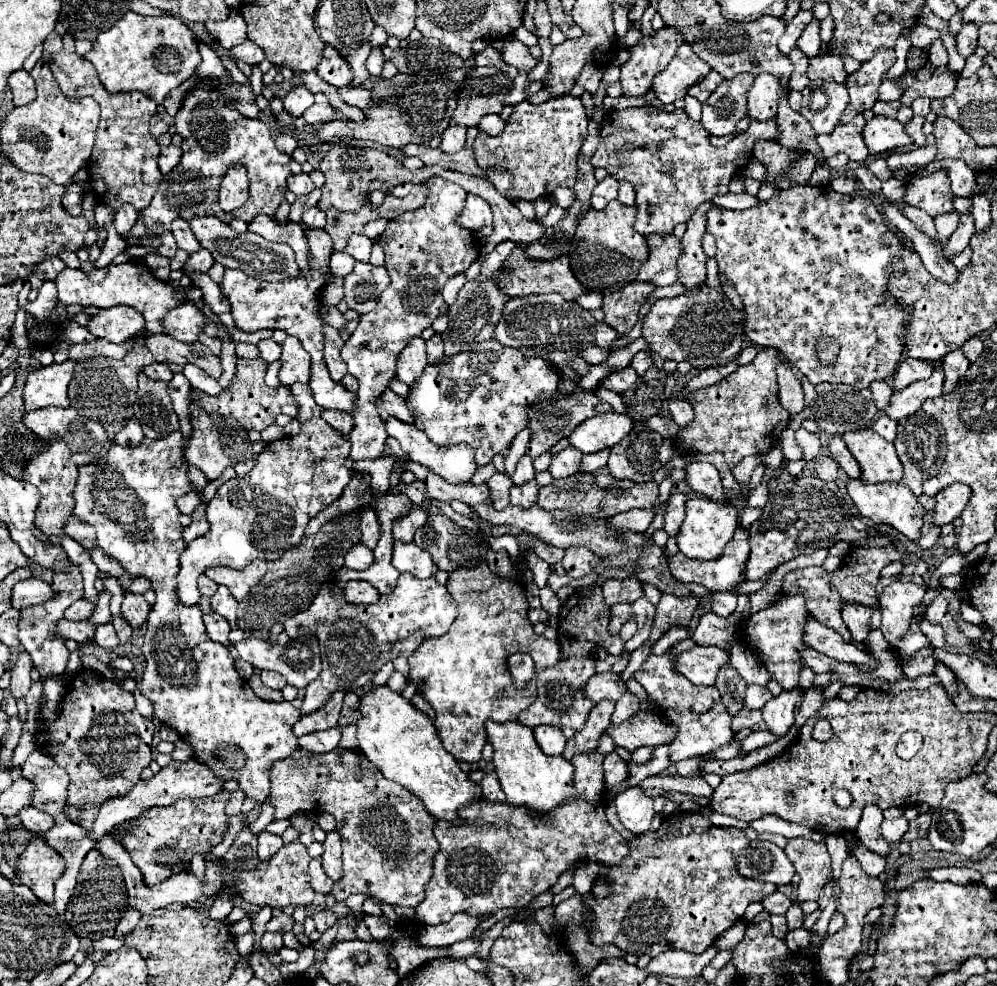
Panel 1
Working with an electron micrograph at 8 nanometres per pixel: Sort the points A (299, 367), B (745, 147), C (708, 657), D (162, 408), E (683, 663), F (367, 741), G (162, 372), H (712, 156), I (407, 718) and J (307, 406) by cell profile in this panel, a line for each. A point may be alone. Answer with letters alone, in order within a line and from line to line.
A
B H
C E
D
F I
G
J

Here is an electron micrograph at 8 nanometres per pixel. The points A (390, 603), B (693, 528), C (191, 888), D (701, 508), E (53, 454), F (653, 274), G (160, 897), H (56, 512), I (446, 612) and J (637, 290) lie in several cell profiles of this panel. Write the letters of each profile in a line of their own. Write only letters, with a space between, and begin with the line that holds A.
A I
B D
C G
E H
F
J

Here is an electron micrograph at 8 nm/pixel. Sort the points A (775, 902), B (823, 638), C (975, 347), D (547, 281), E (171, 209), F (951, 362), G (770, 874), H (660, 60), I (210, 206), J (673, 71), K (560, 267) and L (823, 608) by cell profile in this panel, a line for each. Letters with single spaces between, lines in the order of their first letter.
A
B
C
D K
E I
F
G
H
J
L

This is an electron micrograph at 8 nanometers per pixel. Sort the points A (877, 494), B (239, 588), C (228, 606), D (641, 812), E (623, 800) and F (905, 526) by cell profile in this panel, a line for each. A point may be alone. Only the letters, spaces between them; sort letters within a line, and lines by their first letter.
A F
B
C
D E

